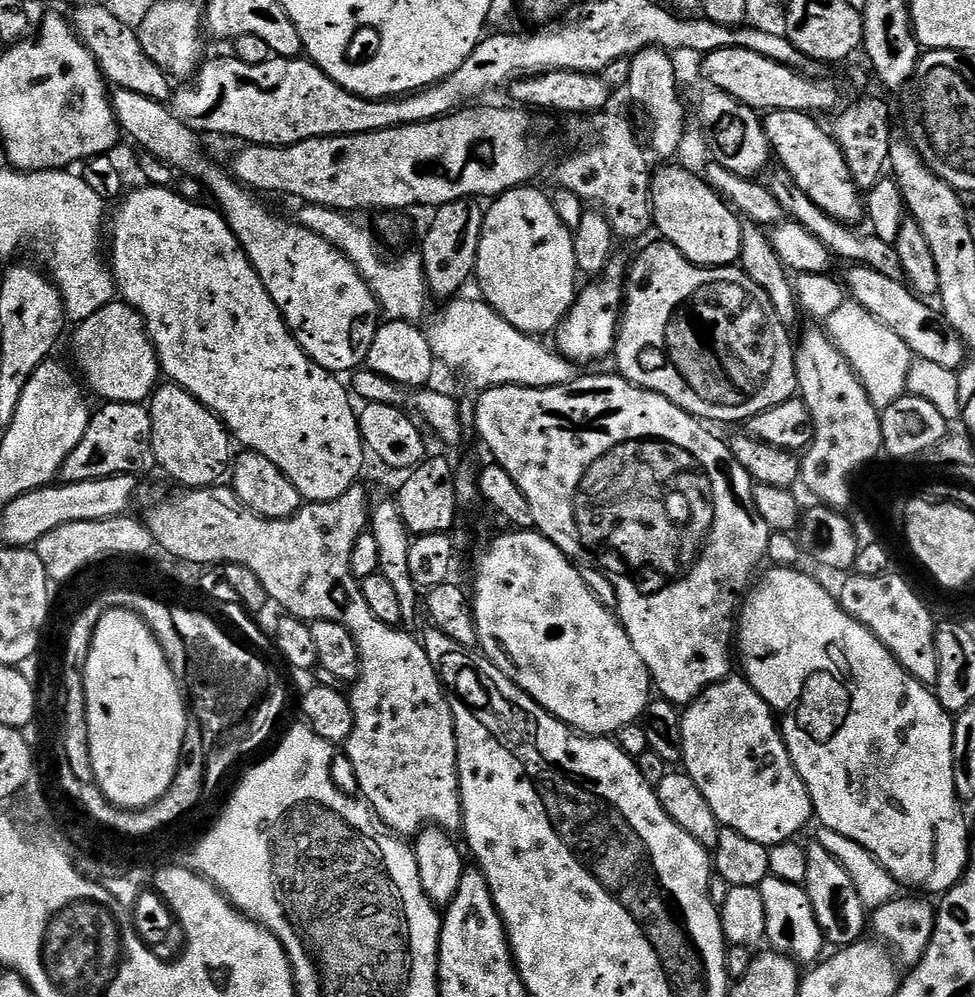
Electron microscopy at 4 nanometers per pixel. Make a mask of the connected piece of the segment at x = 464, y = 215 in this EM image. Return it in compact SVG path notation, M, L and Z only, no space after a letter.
M472 198L455 200L449 204L439 205L435 209L436 217L433 218L432 225L424 236L424 250L422 249L427 291L433 297L455 297L459 293L456 291L467 280L473 279L485 211L485 205Z

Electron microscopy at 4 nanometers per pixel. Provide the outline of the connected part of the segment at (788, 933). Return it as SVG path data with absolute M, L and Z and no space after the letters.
M771 874L762 881L759 889L762 894L762 903L766 905L767 943L772 943L769 945L775 951L790 957L791 960L796 961L797 965L815 965L825 955L826 941L818 926L818 918L814 914L814 906L808 897L808 889Z

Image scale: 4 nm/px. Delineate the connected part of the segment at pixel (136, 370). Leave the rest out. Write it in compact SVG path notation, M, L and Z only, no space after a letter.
M123 302L102 306L98 314L79 321L72 336L72 348L76 351L75 367L87 387L101 396L101 401L113 404L138 404L151 397L161 379L160 362L156 359L156 348L148 337L148 329L139 312Z

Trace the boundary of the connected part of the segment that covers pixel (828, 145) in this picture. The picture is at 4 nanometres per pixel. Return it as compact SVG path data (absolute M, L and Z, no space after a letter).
M778 110L767 113L763 117L763 121L768 145L772 148L779 167L786 169L790 178L794 178L794 182L798 182L800 189L816 206L826 214L830 214L830 218L841 220L843 224L859 225L859 220L863 221L866 216L866 204L862 199L861 189L857 188L854 178L850 174L850 166L844 157L844 151L836 144L836 139L833 138L831 131L825 125L823 128L822 125L816 124L816 120L815 115L794 110Z

